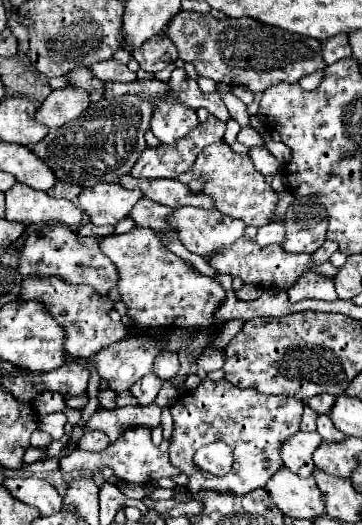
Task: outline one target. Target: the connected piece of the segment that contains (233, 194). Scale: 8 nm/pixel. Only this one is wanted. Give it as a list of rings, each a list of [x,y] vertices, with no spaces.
[[[225,142],[209,144],[197,156],[193,170],[187,174],[181,174],[179,180],[187,184],[189,180],[193,180],[197,176],[205,176],[205,180],[209,180],[209,184],[205,186],[203,192],[215,200],[219,212],[239,218],[249,226],[265,226],[271,222],[273,208],[277,206],[277,194],[273,192],[271,184],[265,182],[263,174],[259,174],[255,170],[249,154],[235,154],[229,148],[229,144],[225,144]]]

